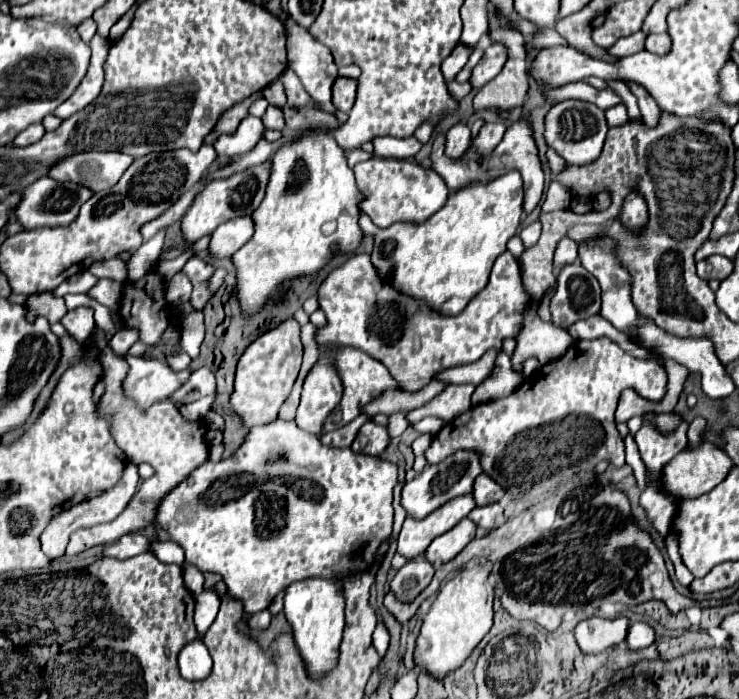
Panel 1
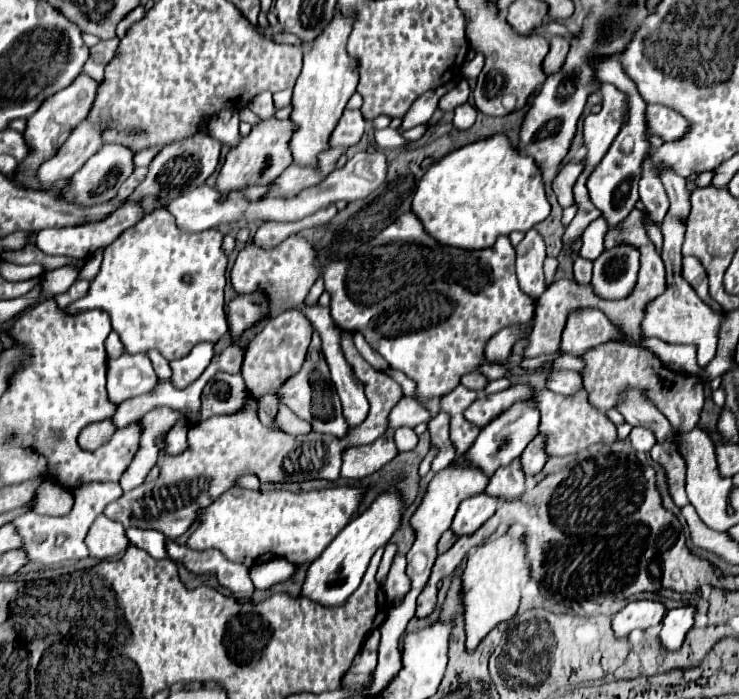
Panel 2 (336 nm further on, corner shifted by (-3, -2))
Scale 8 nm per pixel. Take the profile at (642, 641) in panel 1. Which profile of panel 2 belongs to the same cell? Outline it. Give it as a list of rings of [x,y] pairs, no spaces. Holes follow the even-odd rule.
[[[680,606],[668,610],[660,630],[660,642],[666,650],[678,650],[682,646],[686,632],[694,624],[694,616],[696,616],[696,606]]]

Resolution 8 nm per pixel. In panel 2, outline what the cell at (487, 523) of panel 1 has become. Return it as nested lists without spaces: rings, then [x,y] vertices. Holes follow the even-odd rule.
[[[512,460],[508,466],[500,466],[492,478],[490,484],[486,488],[486,492],[490,492],[490,496],[498,496],[504,500],[514,500],[524,492],[524,470],[520,460]]]

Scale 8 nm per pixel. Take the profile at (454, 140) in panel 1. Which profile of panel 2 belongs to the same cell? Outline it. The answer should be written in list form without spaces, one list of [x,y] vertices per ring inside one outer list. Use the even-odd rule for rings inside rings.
[[[468,102],[466,104],[460,104],[456,110],[454,110],[454,126],[458,130],[466,130],[474,124],[476,120],[476,108],[470,106]]]

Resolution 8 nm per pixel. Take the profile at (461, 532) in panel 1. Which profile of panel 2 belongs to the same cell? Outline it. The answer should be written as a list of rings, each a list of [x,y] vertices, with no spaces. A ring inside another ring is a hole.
[[[480,492],[480,494],[466,498],[458,506],[458,512],[456,512],[454,522],[452,522],[452,530],[458,536],[470,536],[496,512],[498,504],[500,504],[500,500],[486,494],[486,492]]]

